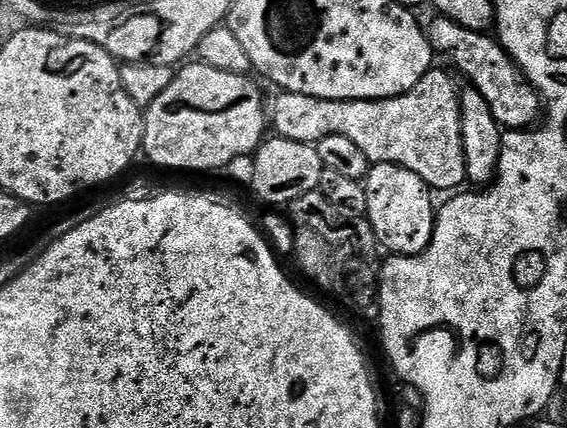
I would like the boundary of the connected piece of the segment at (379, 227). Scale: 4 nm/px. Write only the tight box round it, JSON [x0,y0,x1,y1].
[365,164,436,257]

